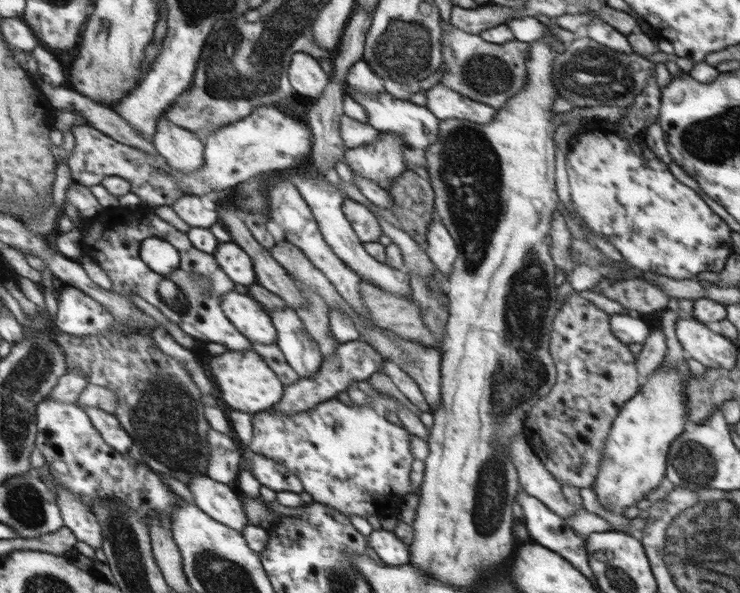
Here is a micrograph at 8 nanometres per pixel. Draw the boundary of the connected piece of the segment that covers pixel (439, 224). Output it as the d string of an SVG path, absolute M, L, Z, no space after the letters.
M438 215L430 222L428 248L425 252L437 269L449 278L455 258L458 256L458 249L446 228L447 226L438 218Z

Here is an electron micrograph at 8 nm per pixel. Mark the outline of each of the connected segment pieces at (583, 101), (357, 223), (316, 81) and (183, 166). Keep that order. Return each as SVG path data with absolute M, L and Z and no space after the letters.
M590 37L574 39L554 59L552 85L558 96L574 106L631 106L638 94L644 91L646 83L655 73L656 63L634 52L618 52Z
M346 197L344 213L345 217L352 223L358 239L363 243L376 242L382 236L378 216L366 206Z
M308 53L295 54L290 72L292 85L296 88L298 97L322 97L330 77L314 56Z
M163 115L154 140L158 150L180 172L196 172L207 161L207 144L194 131L178 126Z

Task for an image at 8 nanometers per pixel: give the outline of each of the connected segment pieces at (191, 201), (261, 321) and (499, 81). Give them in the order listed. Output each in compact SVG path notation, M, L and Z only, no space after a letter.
M187 194L173 207L193 227L212 228L222 220L217 208L212 205L210 199L204 196Z
M230 291L224 295L223 307L235 325L253 342L278 344L279 330L271 312L250 294Z
M444 24L444 51L447 69L440 84L475 102L500 109L508 99L518 95L529 79L529 43L512 40L504 43L493 43L479 35L466 34L452 24Z

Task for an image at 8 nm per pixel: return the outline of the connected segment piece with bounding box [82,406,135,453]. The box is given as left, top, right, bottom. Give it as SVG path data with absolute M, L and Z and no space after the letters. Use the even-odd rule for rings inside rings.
M82 406L93 418L94 424L104 435L106 442L114 446L118 452L129 453L134 446L134 438L120 420L110 411L94 406Z

